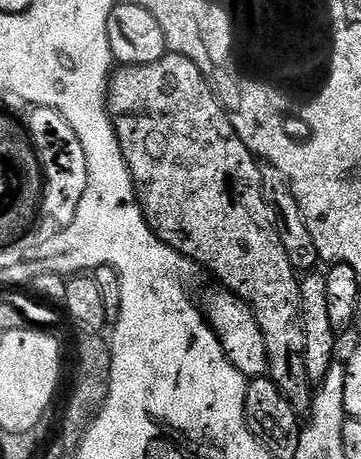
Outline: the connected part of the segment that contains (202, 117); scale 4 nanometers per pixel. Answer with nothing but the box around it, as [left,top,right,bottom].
[109,52,315,416]

